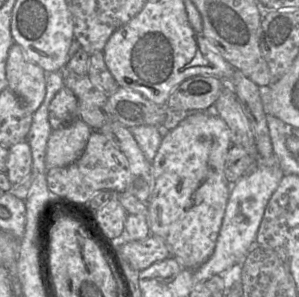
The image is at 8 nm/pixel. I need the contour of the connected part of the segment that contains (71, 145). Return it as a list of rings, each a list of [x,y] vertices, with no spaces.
[[[80,118],[53,130],[47,142],[46,170],[65,167],[83,153],[93,129]]]

